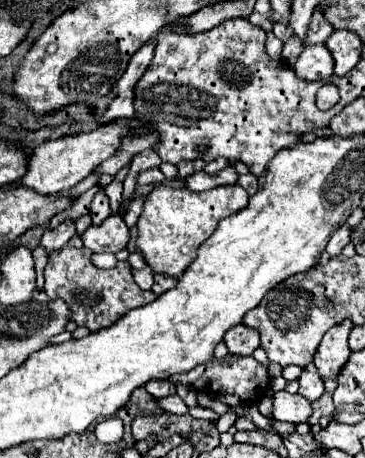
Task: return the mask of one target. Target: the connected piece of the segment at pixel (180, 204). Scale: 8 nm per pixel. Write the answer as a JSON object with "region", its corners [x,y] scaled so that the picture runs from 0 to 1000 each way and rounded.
{"region":[[[438,402],[395,441],[395,459],[378,476],[373,537],[422,594],[493,607],[515,576],[537,568],[542,541],[586,511],[597,485],[674,454],[679,432],[679,419],[658,402],[597,406],[564,419],[532,419],[521,410],[466,410],[455,402]]]}

